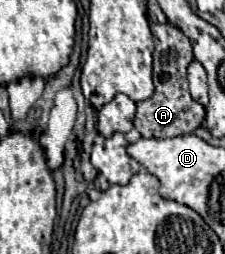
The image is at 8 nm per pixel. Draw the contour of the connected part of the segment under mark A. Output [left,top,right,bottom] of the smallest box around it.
[134,23,206,139]

